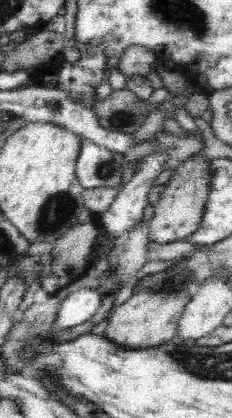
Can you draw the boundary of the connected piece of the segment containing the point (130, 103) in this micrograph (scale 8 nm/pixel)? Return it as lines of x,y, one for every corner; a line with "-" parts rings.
114,90
103,101
96,100
94,114
102,128
123,129
126,133
135,134
148,117
150,108
130,90

